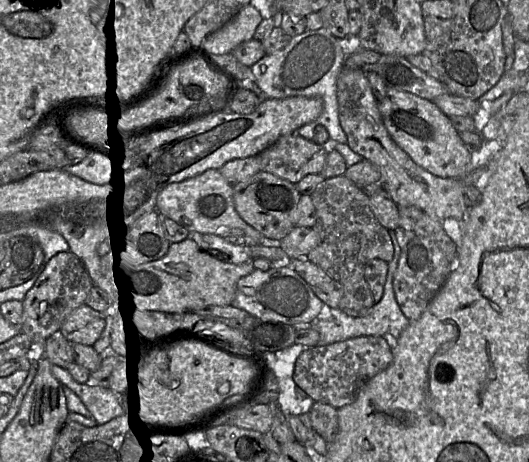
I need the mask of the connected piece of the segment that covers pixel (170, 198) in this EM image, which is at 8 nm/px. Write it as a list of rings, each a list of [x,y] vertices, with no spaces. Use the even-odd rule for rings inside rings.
[[[208,169],[183,181],[167,184],[157,197],[156,210],[162,216],[186,225],[190,232],[220,235],[220,228],[237,227],[242,229],[254,244],[261,244],[260,240],[264,237],[237,212],[233,200],[233,185],[219,169]]]

